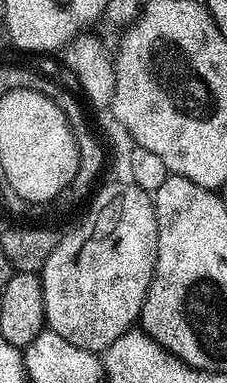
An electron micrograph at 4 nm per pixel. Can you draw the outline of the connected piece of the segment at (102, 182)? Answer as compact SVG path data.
M110 52L106 62L110 65L111 78L113 79L109 98L106 98L104 102L95 102L90 91L84 90L86 89L86 86L84 86L81 88L80 94L85 101L79 95L74 99L79 118L82 118L82 125L86 129L87 135L91 137L91 142L94 142L99 150L98 167L95 167L94 174L86 183L86 190L83 191L83 194L86 198L90 194L100 198L102 194L106 193L106 190L113 189L114 186L129 186L130 189L138 190L139 194L146 196L150 194L148 193L148 186L142 186L142 184L136 182L136 176L134 176L134 170L132 170L132 156L134 156L134 152L144 150L148 154L154 154L160 162L163 162L162 157L155 154L154 150L151 150L145 143L139 142L137 135L134 135L134 131L130 130L130 127L126 126L126 123L118 118L114 101L117 98L119 55L116 52Z

